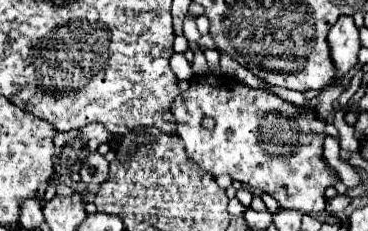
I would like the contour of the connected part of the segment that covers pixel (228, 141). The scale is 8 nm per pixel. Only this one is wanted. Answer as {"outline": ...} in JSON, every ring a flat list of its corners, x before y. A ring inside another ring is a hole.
{"outline":[[194,74,188,82,190,88,180,92,172,104,172,116,176,120,176,132,194,162,202,164,212,176,228,174,246,188,264,190,276,198,280,208,294,208,302,214,324,210,324,190,336,186,336,174,322,156,326,138,324,118,316,112,304,112,294,104,288,104,266,88,250,88,224,74],[206,116,216,120,212,130,202,126],[274,116,288,118,290,130,272,128],[266,120,270,120,270,130,262,130,262,122]]}

